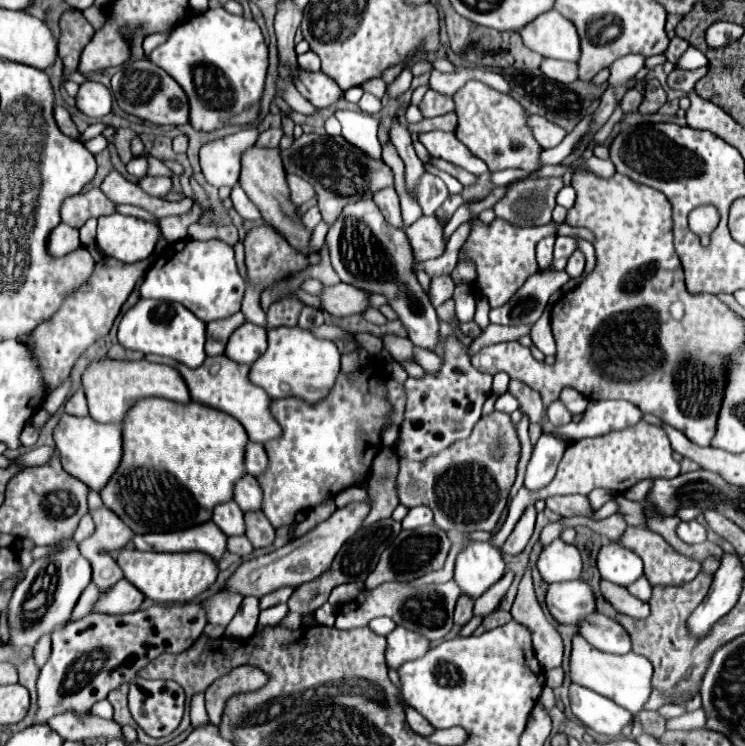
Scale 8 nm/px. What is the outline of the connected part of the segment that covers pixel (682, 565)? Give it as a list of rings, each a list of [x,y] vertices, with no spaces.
[[[628,527],[620,543],[644,561],[650,585],[684,585],[700,573],[700,563],[676,553],[648,527]]]

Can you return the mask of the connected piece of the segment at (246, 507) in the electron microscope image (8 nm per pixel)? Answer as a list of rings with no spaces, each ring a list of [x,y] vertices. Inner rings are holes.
[[[244,475],[238,483],[236,483],[236,493],[234,493],[234,501],[240,505],[242,511],[262,511],[262,491],[260,491],[260,483],[256,481],[256,477],[252,475]]]

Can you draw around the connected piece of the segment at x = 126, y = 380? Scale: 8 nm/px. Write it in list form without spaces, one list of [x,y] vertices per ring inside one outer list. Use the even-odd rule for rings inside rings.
[[[112,359],[96,361],[84,371],[82,385],[84,385],[88,407],[90,407],[90,417],[98,423],[122,423],[126,413],[132,409],[132,405],[140,401],[142,397],[162,397],[162,399],[176,401],[176,403],[192,401],[186,381],[174,367],[160,365],[160,363],[148,363],[146,359],[142,361],[112,361]]]

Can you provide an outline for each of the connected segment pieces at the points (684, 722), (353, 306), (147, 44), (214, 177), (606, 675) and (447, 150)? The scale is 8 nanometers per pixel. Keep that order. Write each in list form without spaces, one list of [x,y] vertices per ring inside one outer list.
[[[696,709],[692,713],[686,713],[682,717],[676,717],[676,719],[670,719],[666,723],[668,729],[698,729],[698,727],[704,727],[706,723],[706,715],[704,715],[704,709]]]
[[[346,283],[322,287],[318,299],[322,309],[326,309],[330,315],[336,315],[336,317],[362,313],[368,307],[368,293],[356,287],[348,287]]]
[[[156,33],[145,37],[142,47],[145,55],[149,55],[158,45],[165,43],[169,37],[169,33]]]
[[[250,127],[206,143],[200,149],[200,167],[206,181],[218,189],[234,187],[240,175],[240,155],[256,143],[258,135],[258,127]]]
[[[576,635],[572,639],[570,679],[582,687],[596,691],[598,695],[612,699],[620,707],[628,709],[632,715],[638,715],[640,711],[644,711],[644,705],[652,693],[652,663],[636,653],[628,653],[628,655],[602,653],[590,647],[590,643],[584,641],[580,635]]]
[[[430,131],[430,133],[422,133],[420,135],[420,143],[428,149],[428,153],[432,157],[450,161],[474,175],[482,175],[488,171],[486,163],[482,159],[476,159],[458,139],[454,133],[446,133],[446,131]]]

